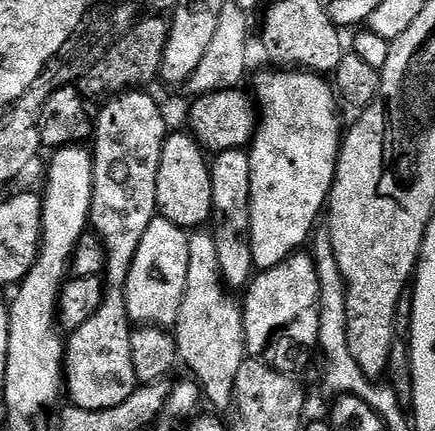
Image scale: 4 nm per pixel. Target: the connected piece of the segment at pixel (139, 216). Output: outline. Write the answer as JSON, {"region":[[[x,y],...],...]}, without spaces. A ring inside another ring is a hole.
{"region":[[[133,89],[112,96],[108,100],[111,102],[100,111],[99,117],[97,113],[93,121],[95,149],[93,148],[93,199],[89,225],[97,236],[102,237],[107,252],[105,292],[101,307],[97,307],[97,315],[93,315],[89,323],[81,323],[81,327],[77,327],[65,341],[66,396],[71,396],[70,404],[89,411],[101,411],[117,407],[117,403],[125,403],[125,399],[133,395],[137,384],[129,351],[133,322],[127,316],[127,304],[123,294],[131,264],[137,255],[137,247],[149,228],[149,223],[157,216],[157,171],[161,167],[163,144],[169,136],[163,109],[149,94],[150,92],[142,89]]]}

